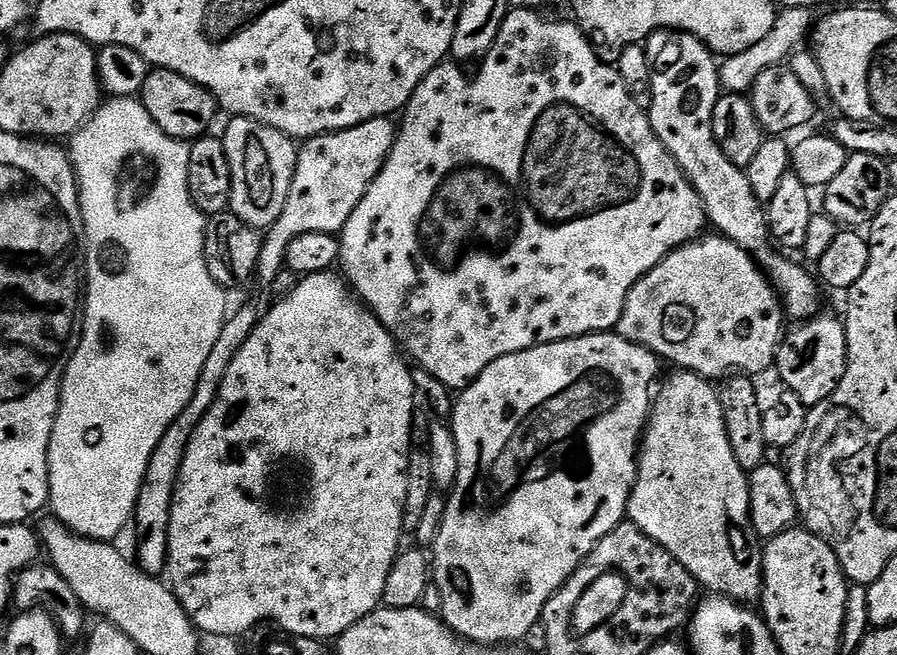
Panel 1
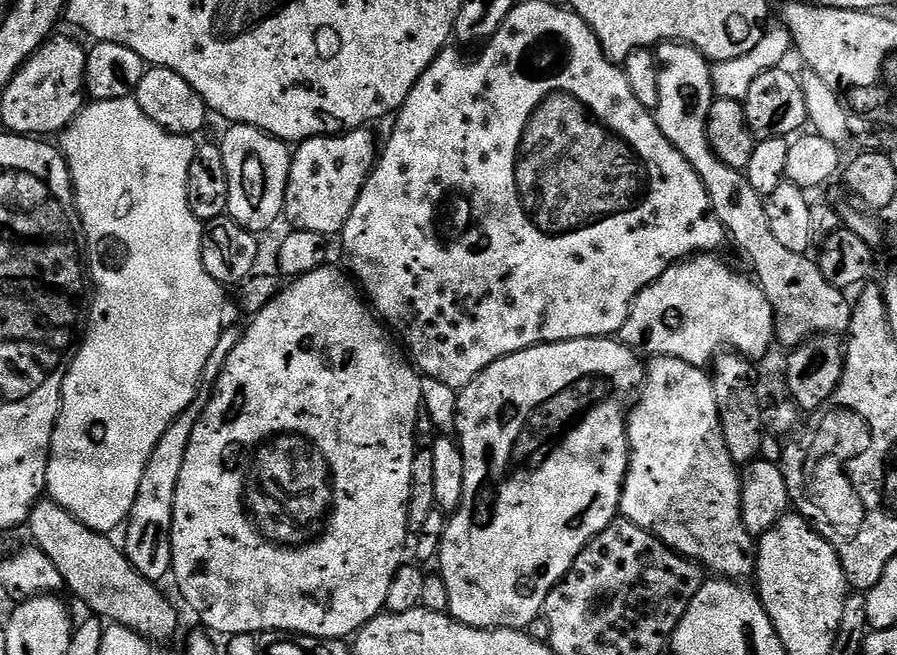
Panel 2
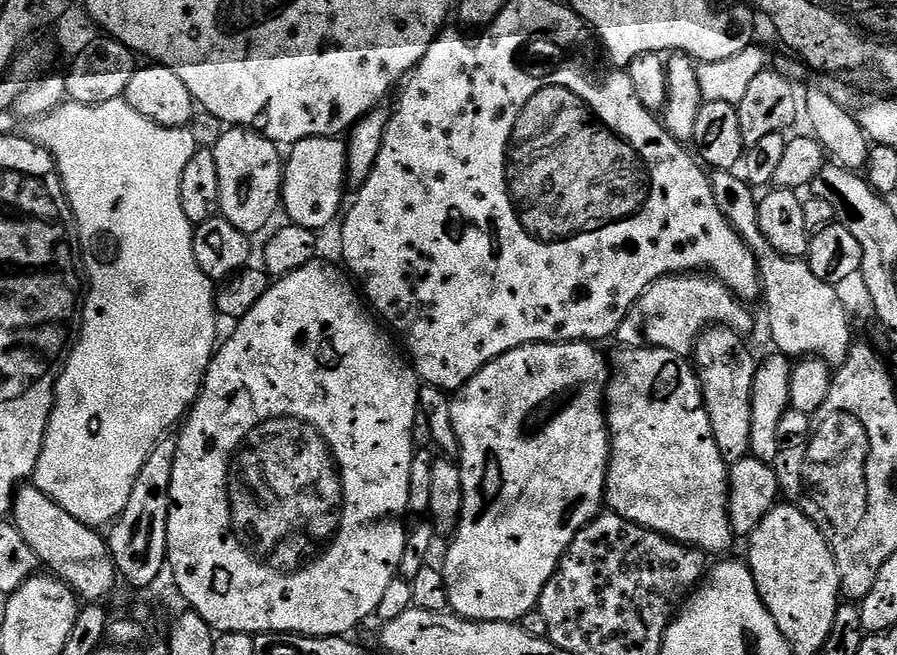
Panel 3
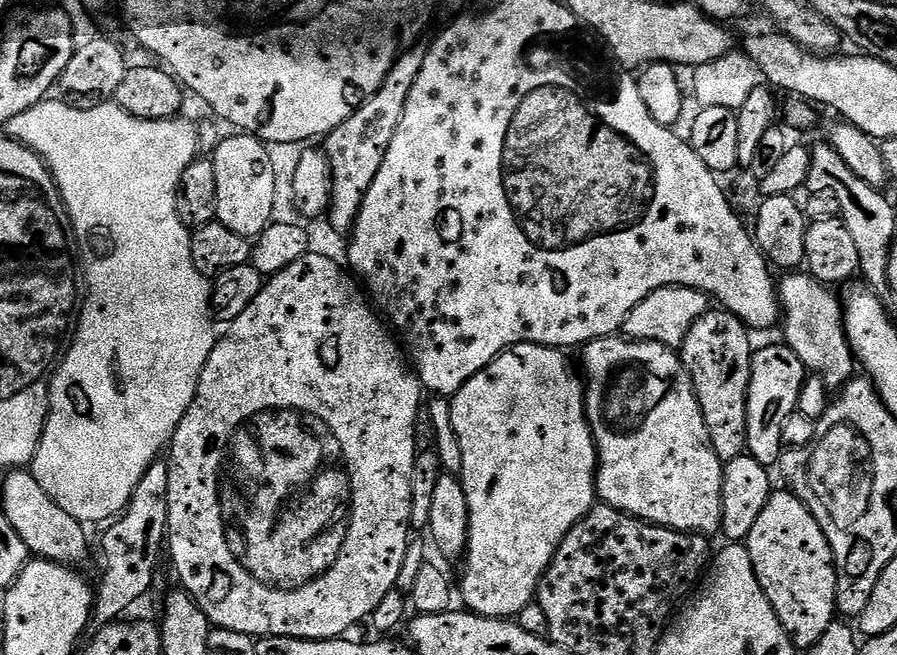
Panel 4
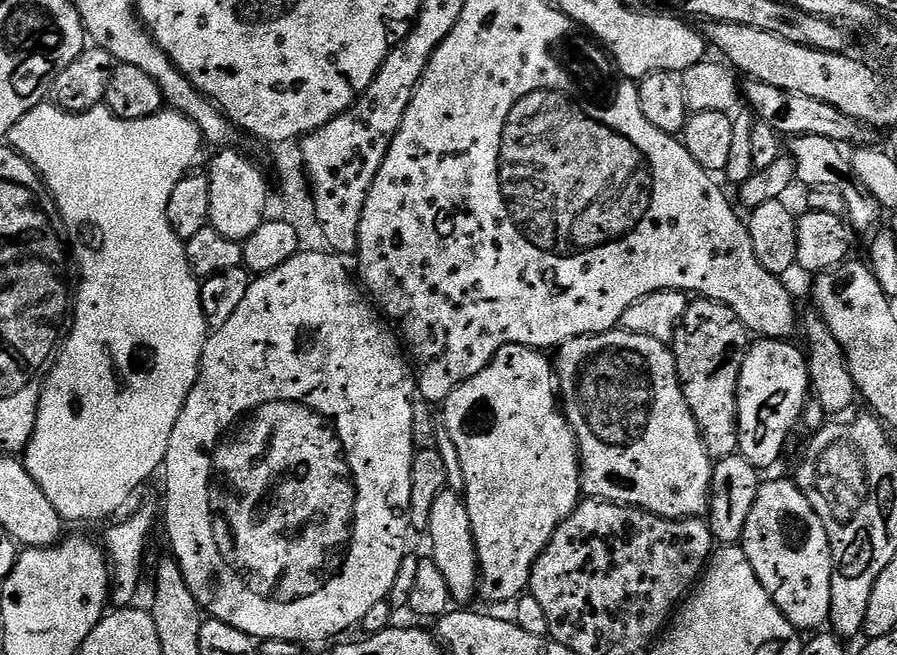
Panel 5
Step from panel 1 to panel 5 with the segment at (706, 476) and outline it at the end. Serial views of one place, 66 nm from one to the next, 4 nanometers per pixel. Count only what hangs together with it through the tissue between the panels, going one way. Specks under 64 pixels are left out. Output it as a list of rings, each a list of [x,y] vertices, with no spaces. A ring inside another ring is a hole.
[[[613,330],[610,332],[603,332],[597,336],[579,336],[573,340],[568,340],[565,344],[560,345],[558,351],[554,356],[554,379],[558,385],[559,395],[562,397],[562,413],[567,424],[572,428],[572,433],[576,440],[576,449],[579,452],[579,462],[582,465],[580,469],[580,486],[583,495],[588,498],[595,498],[597,500],[610,500],[613,504],[627,504],[629,508],[641,508],[643,512],[653,512],[656,516],[662,516],[666,520],[691,520],[693,518],[704,518],[708,515],[708,491],[712,485],[712,466],[713,459],[708,455],[706,446],[702,442],[700,437],[700,431],[698,426],[694,422],[694,414],[690,410],[690,406],[686,406],[686,398],[682,394],[682,386],[680,385],[680,379],[676,373],[676,357],[672,355],[672,349],[665,341],[659,340],[658,338],[650,338],[646,334],[634,334],[633,332],[626,332],[623,330]]]

